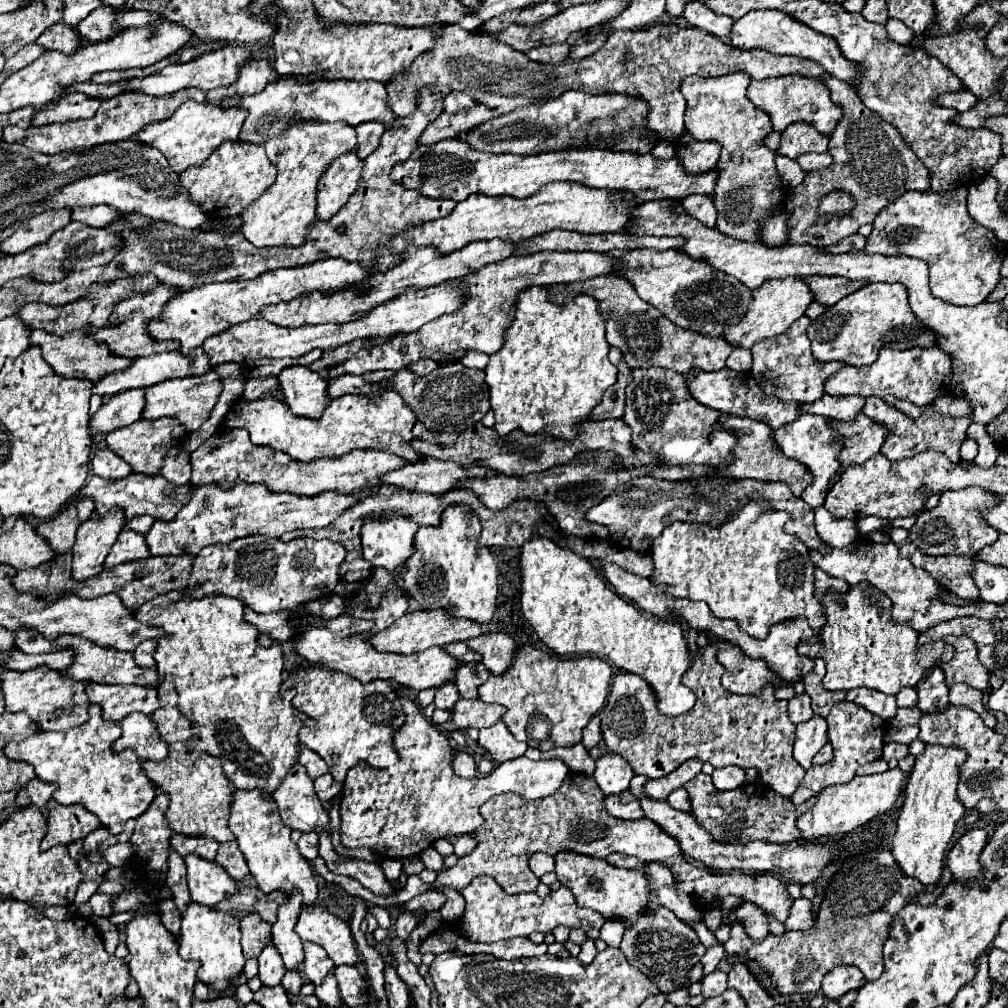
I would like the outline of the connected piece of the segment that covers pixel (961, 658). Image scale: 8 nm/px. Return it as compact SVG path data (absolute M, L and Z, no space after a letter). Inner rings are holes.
M948 636L944 638L954 646L954 658L940 668L946 674L946 684L952 686L956 682L964 682L972 688L986 690L988 686L988 670L978 660L978 650L972 638L968 636Z

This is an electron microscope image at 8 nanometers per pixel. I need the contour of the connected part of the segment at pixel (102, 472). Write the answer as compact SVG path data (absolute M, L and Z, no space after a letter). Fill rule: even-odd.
M104 446L104 448L98 448L92 458L92 472L106 480L118 480L128 476L132 470L118 454L114 454L108 446Z

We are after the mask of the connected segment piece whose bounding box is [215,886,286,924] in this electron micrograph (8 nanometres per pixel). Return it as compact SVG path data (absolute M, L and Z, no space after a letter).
M244 886L236 890L236 894L226 896L218 906L218 910L238 910L238 912L256 912L260 914L266 922L274 924L276 922L276 910L278 906L286 902L286 894L282 890L274 890L272 894L264 894L258 886Z

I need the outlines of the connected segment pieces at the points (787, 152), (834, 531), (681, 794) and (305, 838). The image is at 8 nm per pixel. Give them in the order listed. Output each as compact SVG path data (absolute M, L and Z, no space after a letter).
M794 122L782 132L782 142L778 152L788 158L796 158L806 152L826 152L828 150L828 136L818 132L808 122Z
M822 506L816 508L814 512L816 512L816 530L824 542L828 542L834 548L844 548L856 540L856 536L858 536L856 522L834 520L832 516L826 514L826 510Z
M678 788L674 790L670 796L668 796L668 804L676 810L682 810L682 812L690 812L690 800L688 800L688 792L686 788Z
M302 834L298 840L300 854L310 862L318 856L318 836L316 834Z

